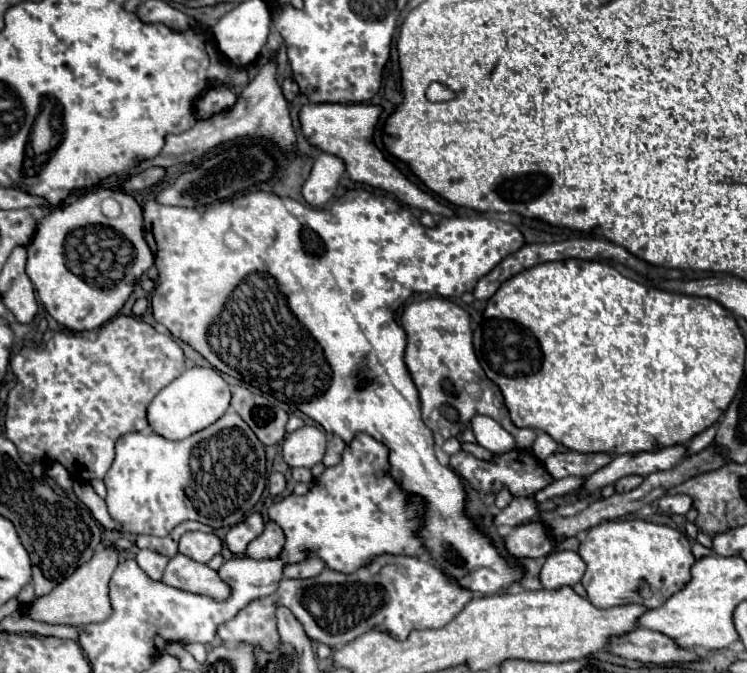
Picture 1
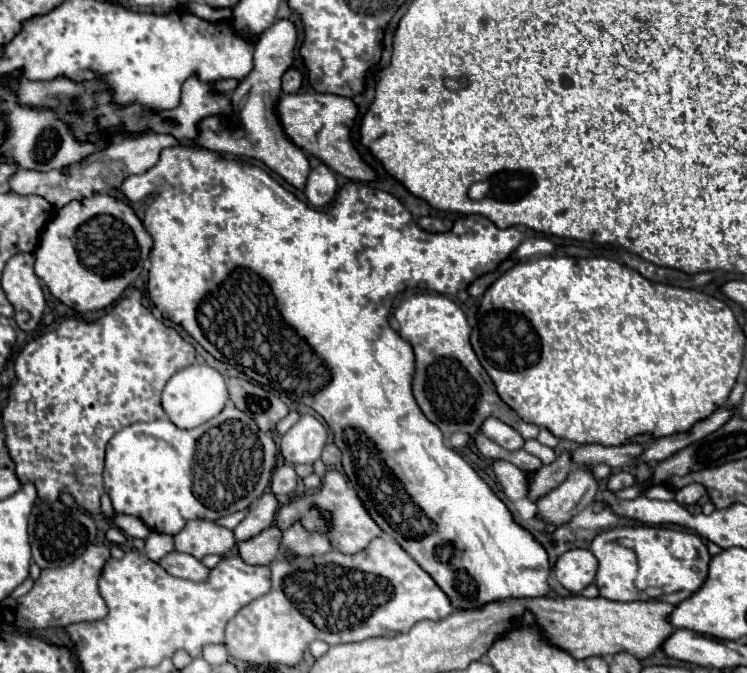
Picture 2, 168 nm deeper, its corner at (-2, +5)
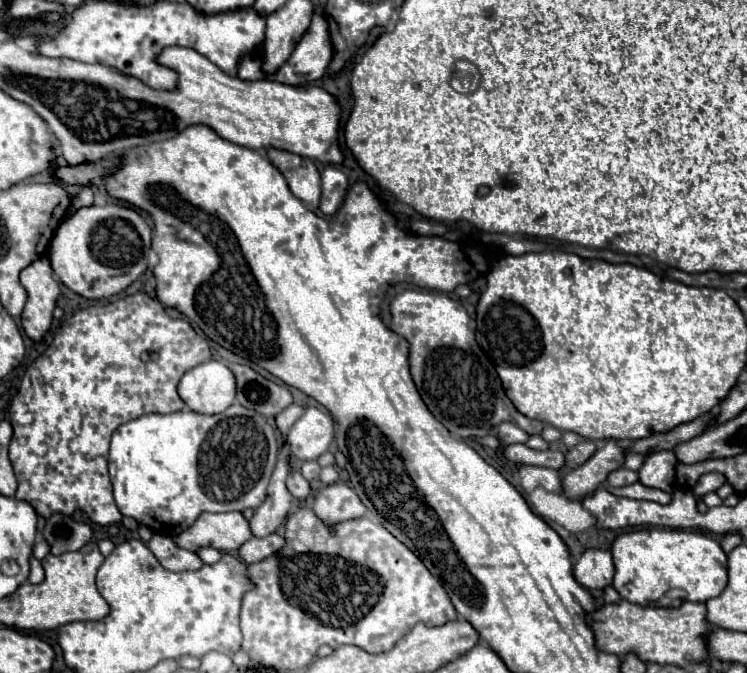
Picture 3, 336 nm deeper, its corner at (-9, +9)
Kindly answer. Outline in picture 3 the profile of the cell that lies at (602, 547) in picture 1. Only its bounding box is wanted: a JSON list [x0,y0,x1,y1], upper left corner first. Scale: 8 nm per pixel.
[610,530,728,606]

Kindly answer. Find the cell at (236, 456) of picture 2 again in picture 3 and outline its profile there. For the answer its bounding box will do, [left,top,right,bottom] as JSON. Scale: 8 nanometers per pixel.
[108,404,278,536]

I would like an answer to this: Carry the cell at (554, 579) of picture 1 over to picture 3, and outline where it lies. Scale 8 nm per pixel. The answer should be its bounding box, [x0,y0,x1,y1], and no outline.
[574,550,614,590]

